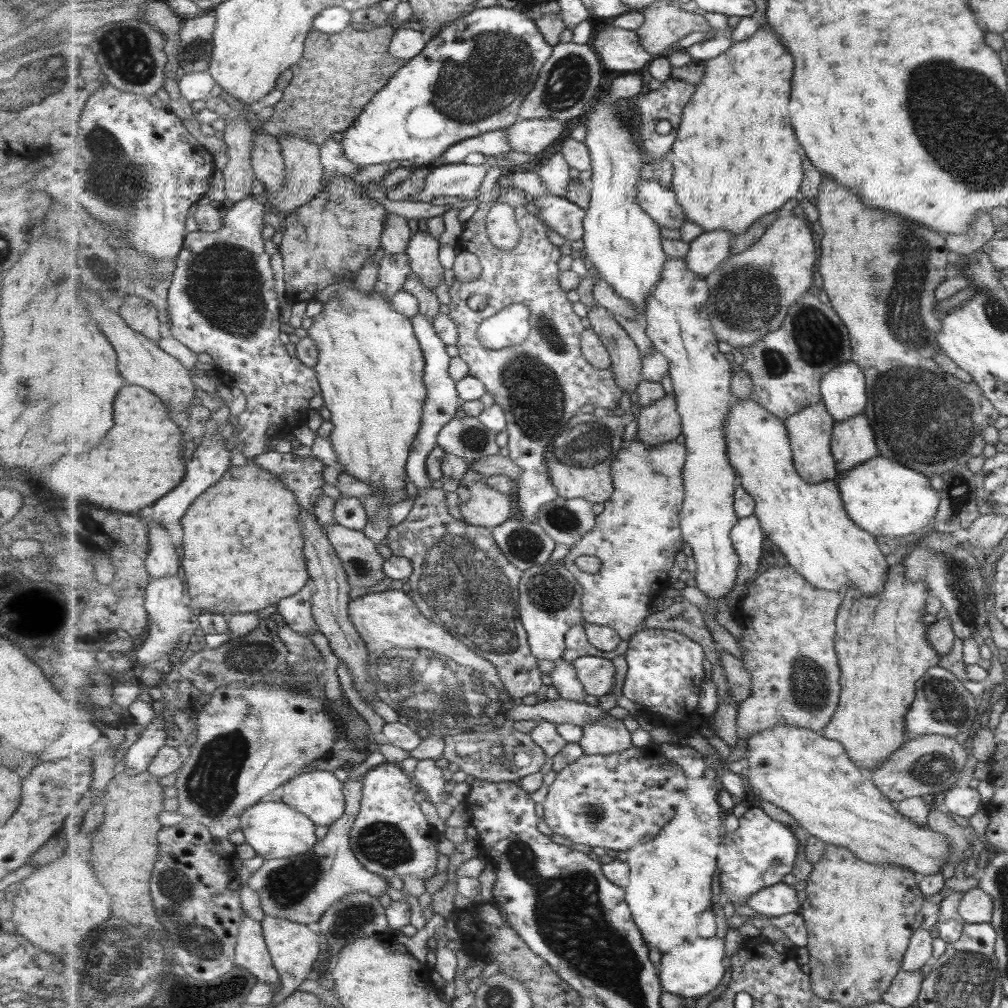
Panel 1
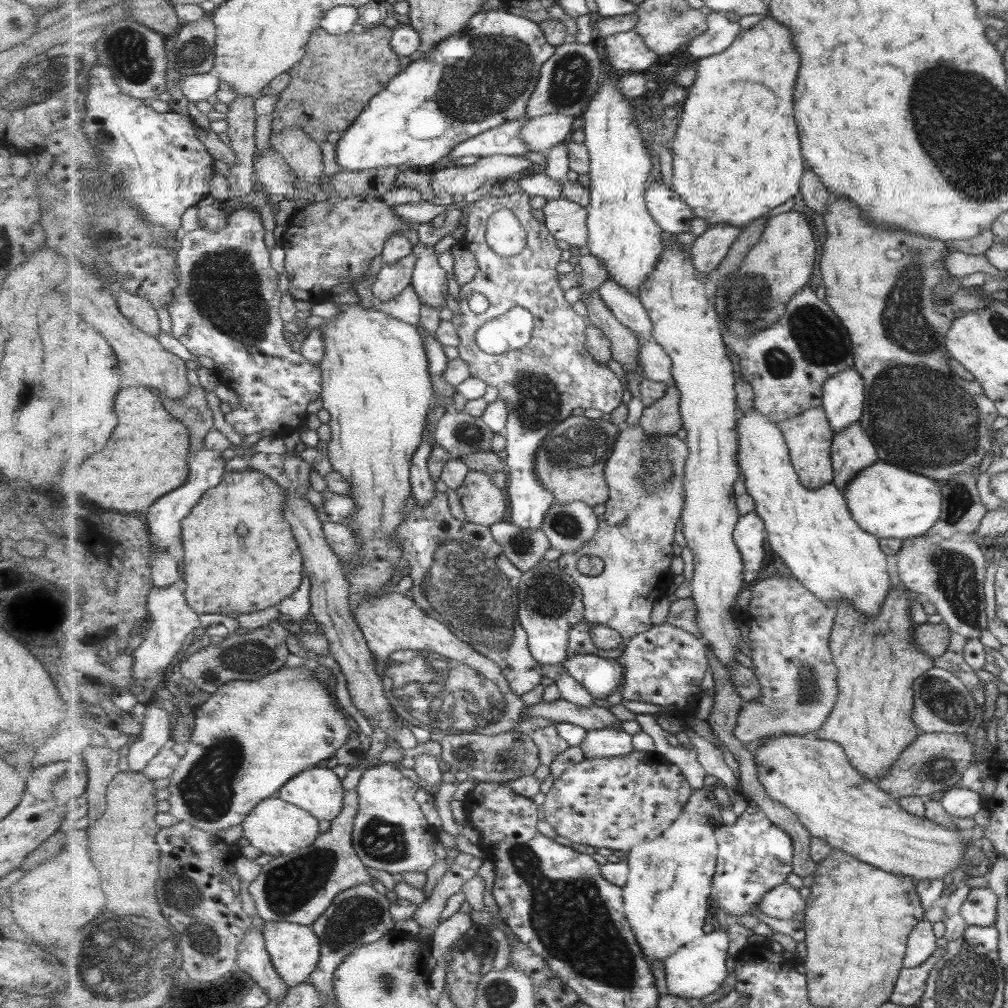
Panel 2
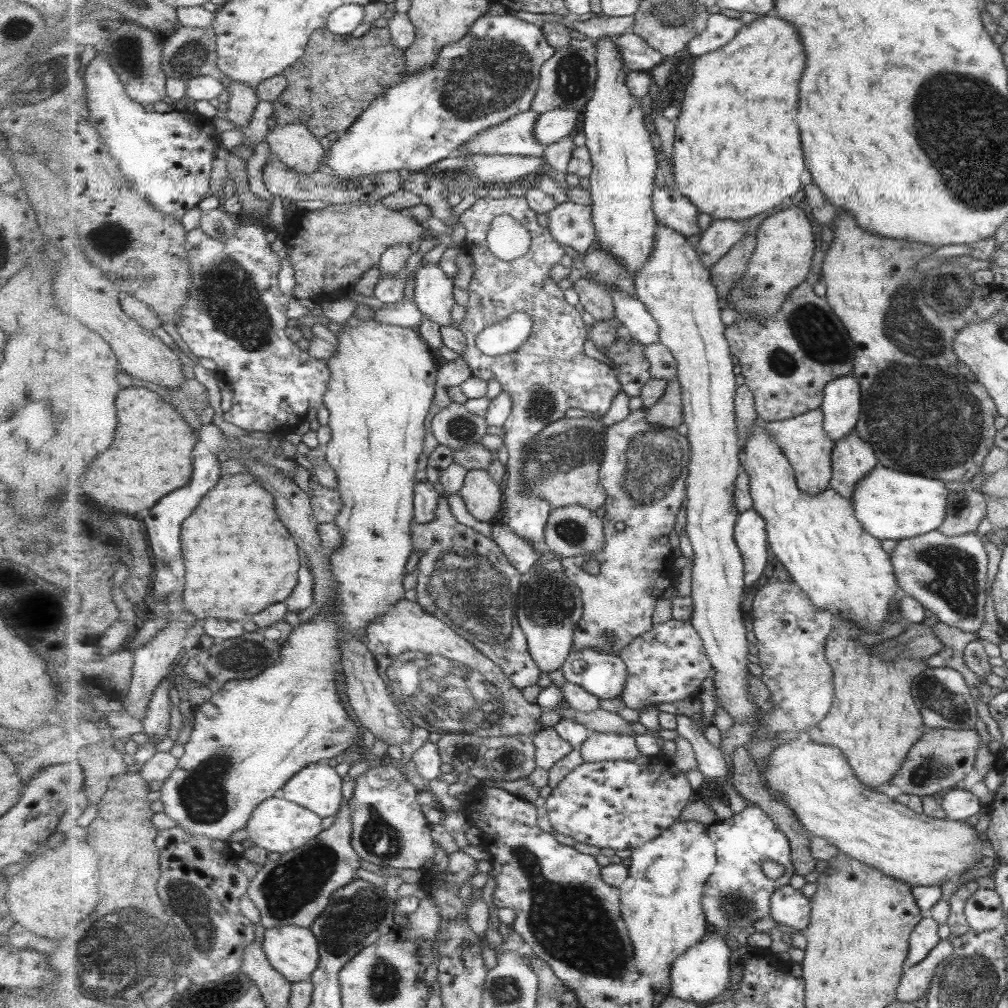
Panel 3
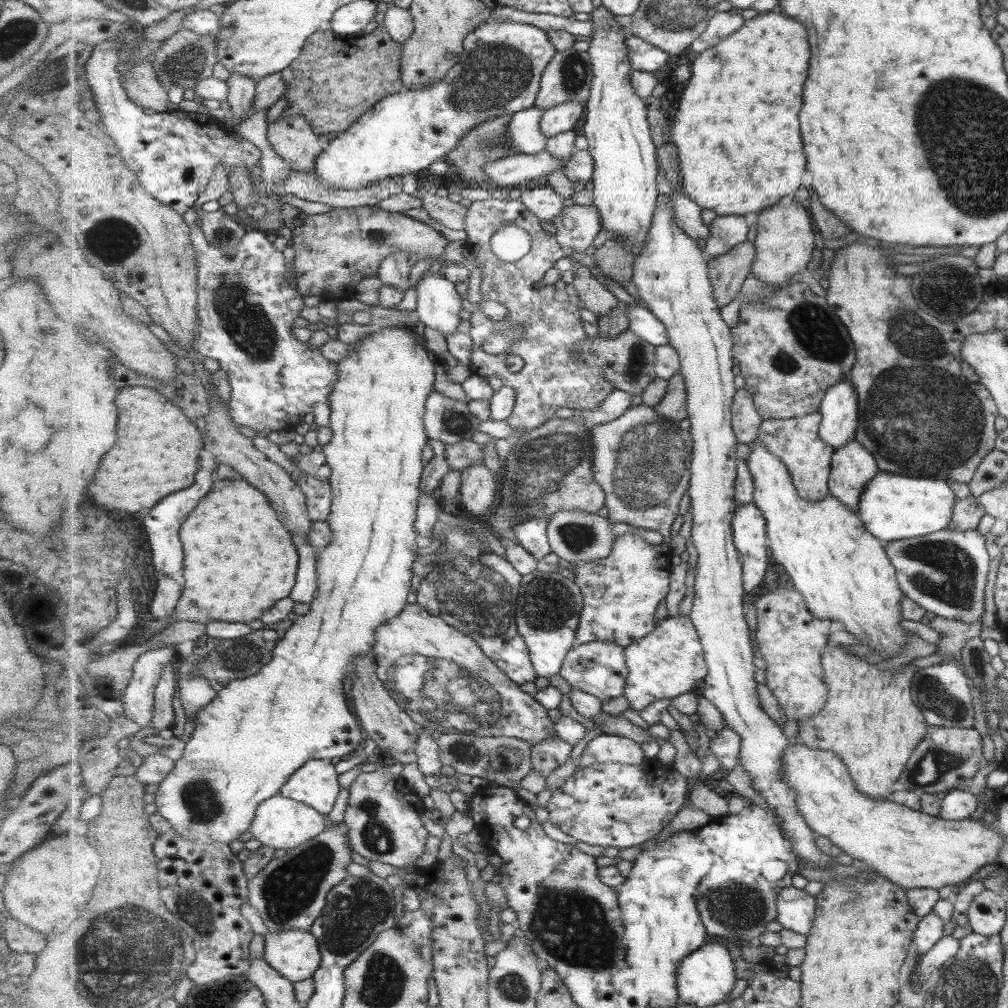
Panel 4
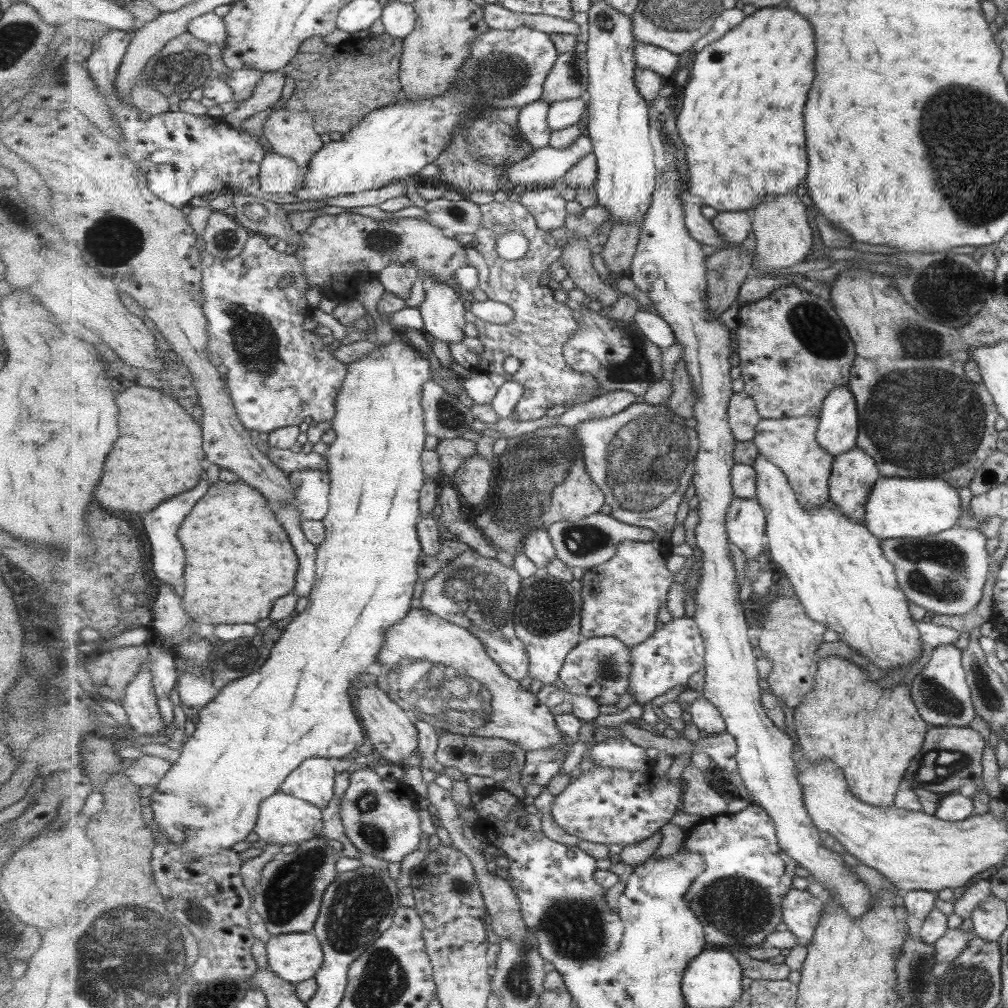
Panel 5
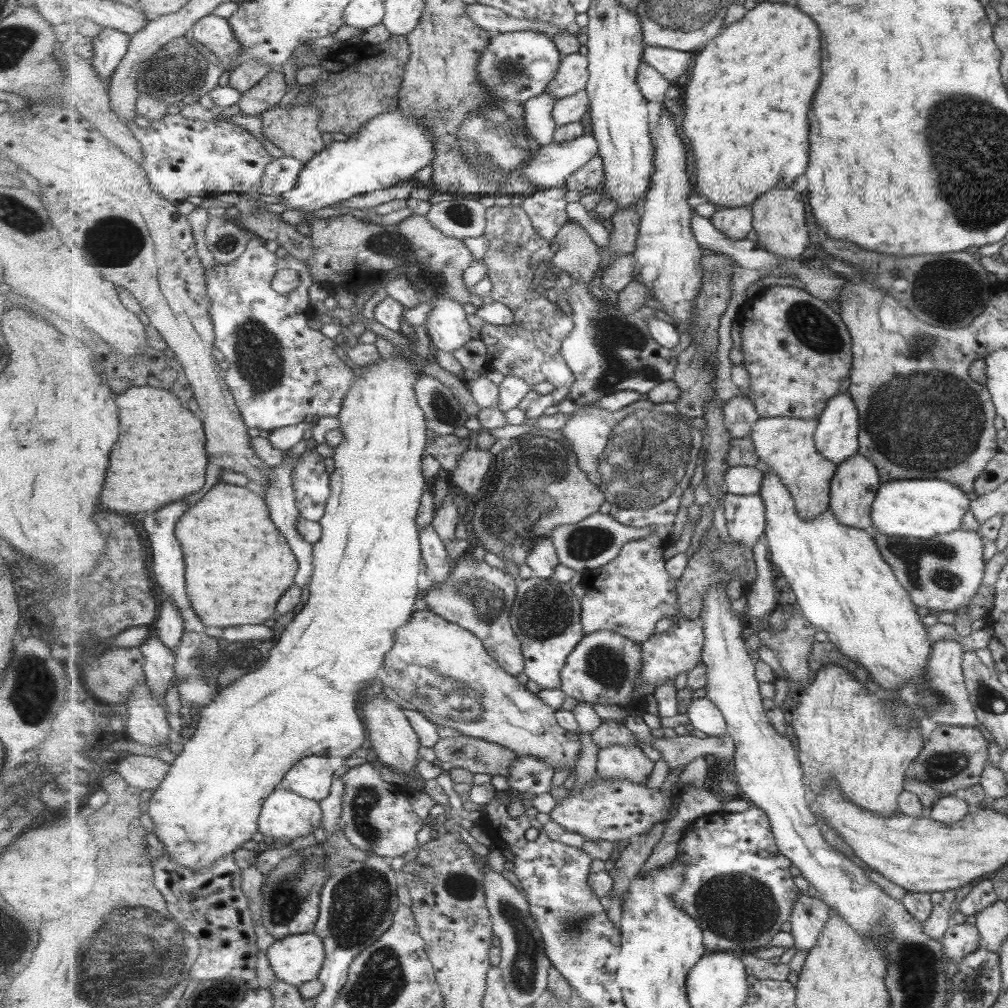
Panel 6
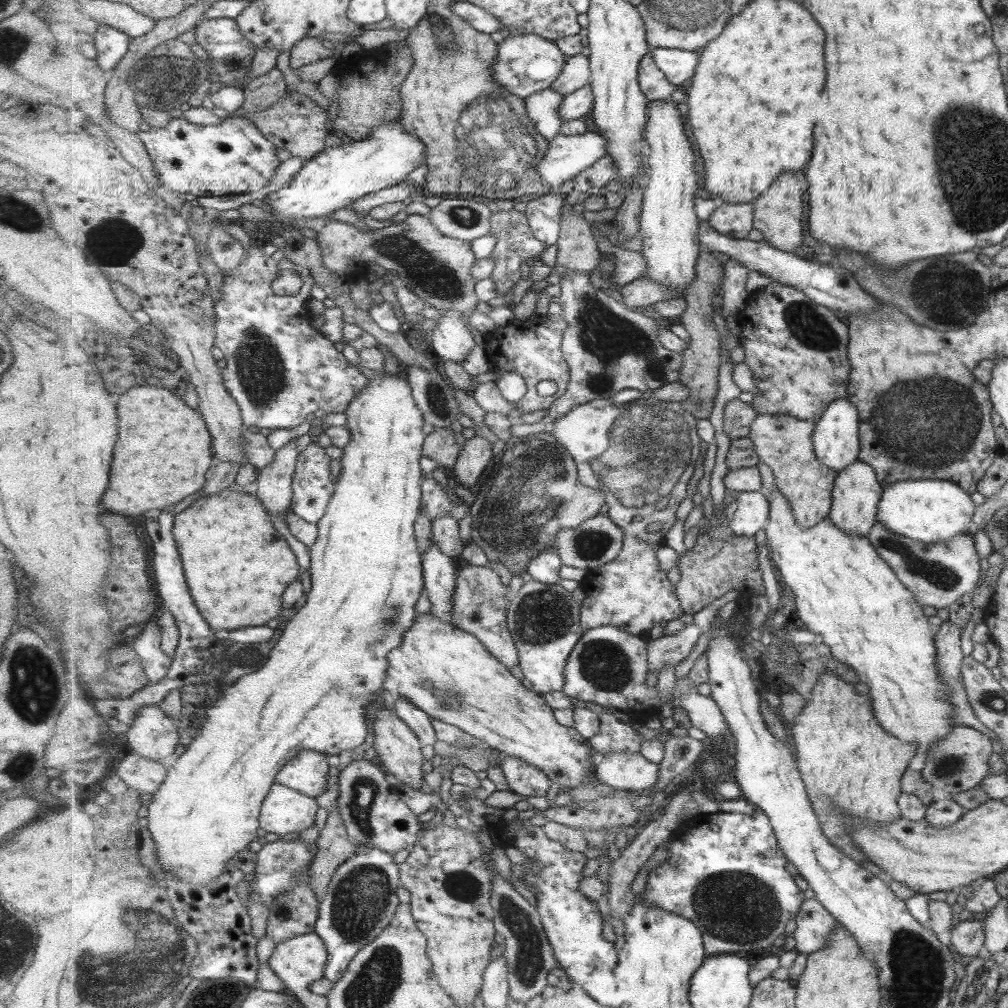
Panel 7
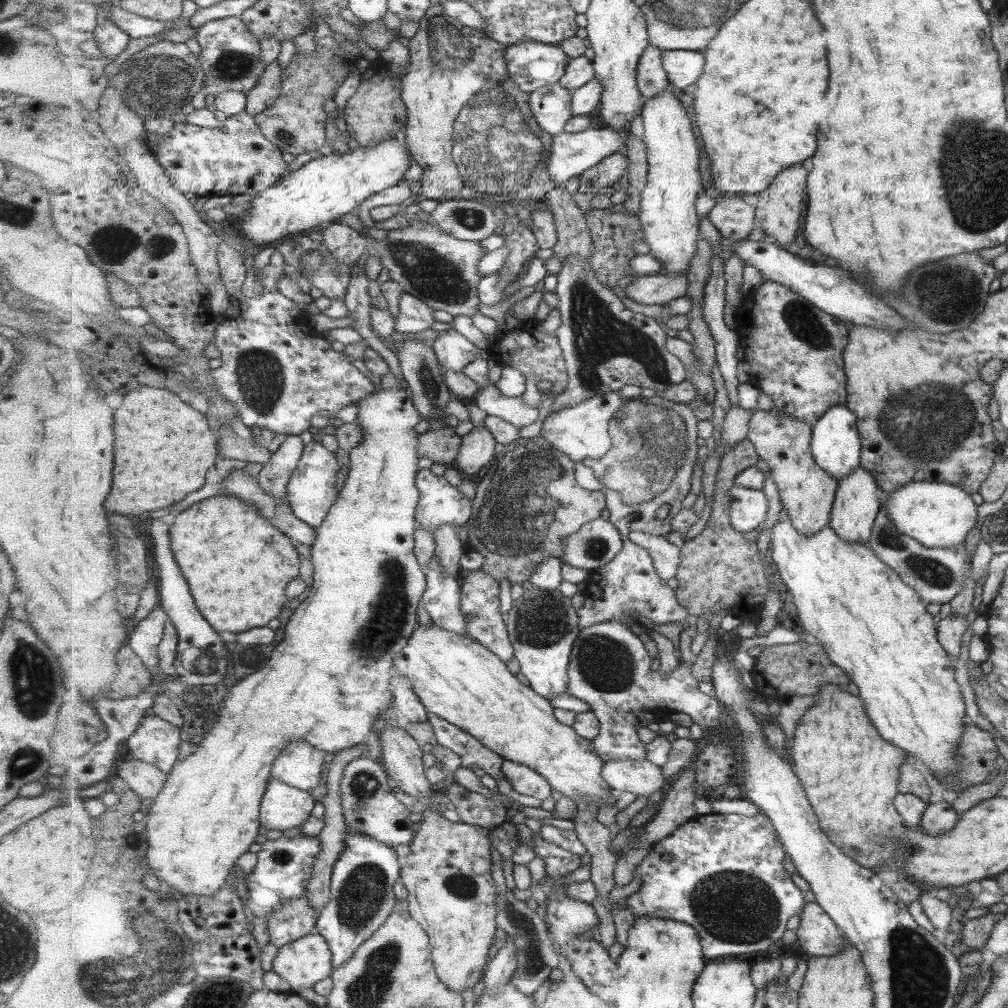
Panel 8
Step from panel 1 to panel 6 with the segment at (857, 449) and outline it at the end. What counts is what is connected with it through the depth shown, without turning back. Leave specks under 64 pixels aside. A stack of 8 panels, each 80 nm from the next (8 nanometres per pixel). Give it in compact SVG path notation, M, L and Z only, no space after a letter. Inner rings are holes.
M858 453L850 460L838 465L838 472L832 482L830 509L835 513L838 521L845 526L870 530L872 525L872 502L880 485L876 468L866 456Z

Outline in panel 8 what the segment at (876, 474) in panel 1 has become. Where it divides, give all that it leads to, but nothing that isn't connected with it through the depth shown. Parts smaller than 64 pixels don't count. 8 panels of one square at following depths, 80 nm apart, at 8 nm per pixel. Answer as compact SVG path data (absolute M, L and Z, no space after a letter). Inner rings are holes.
M915 482L906 484L887 495L887 499L882 501L886 508L888 517L894 522L896 529L904 535L913 538L920 545L933 548L949 548L957 546L966 540L973 524L975 524L975 510L977 506L971 502L971 496L962 488L944 482Z

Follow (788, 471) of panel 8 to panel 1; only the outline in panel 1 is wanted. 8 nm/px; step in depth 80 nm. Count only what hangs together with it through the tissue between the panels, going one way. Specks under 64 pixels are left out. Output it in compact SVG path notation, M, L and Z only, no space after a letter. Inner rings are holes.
M825 402L807 407L799 414L790 416L786 421L790 431L790 441L794 453L796 470L809 483L838 479L838 462L832 453L835 419L831 416Z

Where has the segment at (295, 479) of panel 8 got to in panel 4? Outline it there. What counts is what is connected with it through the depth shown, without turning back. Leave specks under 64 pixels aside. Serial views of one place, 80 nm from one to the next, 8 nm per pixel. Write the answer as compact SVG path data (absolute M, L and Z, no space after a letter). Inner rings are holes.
M303 473L296 482L305 493L309 518L313 521L326 521L331 514L333 500L330 481L324 481L315 475Z

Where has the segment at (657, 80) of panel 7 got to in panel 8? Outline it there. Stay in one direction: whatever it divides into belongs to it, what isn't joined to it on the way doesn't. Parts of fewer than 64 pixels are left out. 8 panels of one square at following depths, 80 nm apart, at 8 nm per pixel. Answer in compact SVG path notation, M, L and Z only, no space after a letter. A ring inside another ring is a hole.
M650 44L638 64L639 91L643 97L655 98L671 86L669 73L663 62L664 50Z

